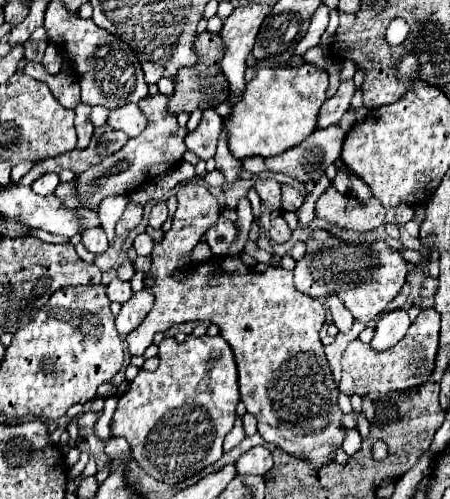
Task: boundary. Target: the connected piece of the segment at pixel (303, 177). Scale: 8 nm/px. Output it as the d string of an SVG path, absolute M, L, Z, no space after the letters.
M339 126L317 128L299 146L285 150L281 156L265 158L265 166L271 172L283 172L299 182L317 182L325 168L341 154L345 132Z

